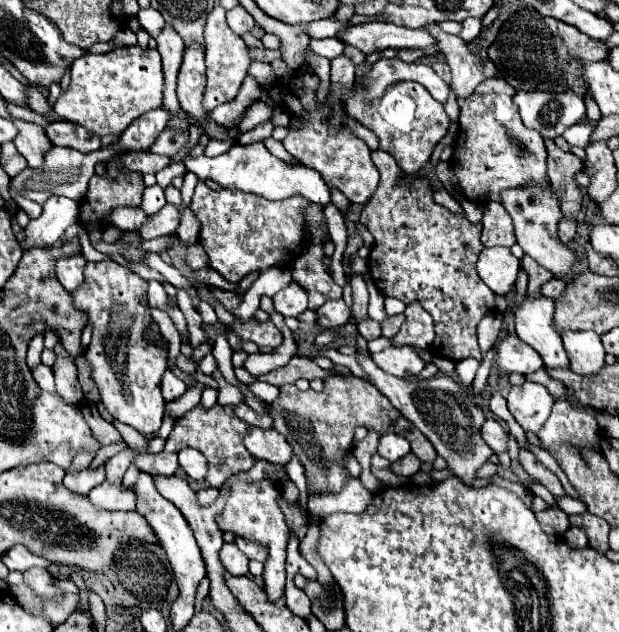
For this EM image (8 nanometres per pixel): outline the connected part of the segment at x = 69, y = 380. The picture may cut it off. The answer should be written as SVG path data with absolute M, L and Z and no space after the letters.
M57 357L53 366L56 392L68 403L80 406L84 394L78 381L78 371L72 360Z

